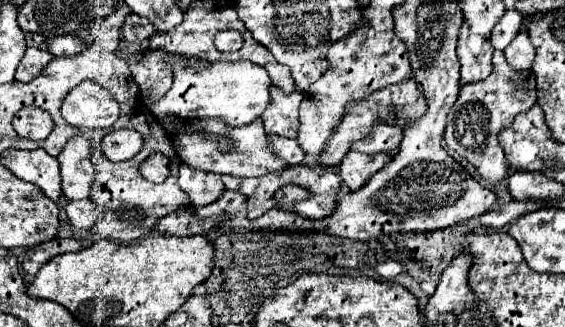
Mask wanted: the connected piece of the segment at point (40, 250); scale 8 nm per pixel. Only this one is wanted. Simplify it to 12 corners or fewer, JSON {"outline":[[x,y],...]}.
{"outline":[[53,239],[29,249],[21,265],[33,277],[55,255],[79,251],[77,239]]}

